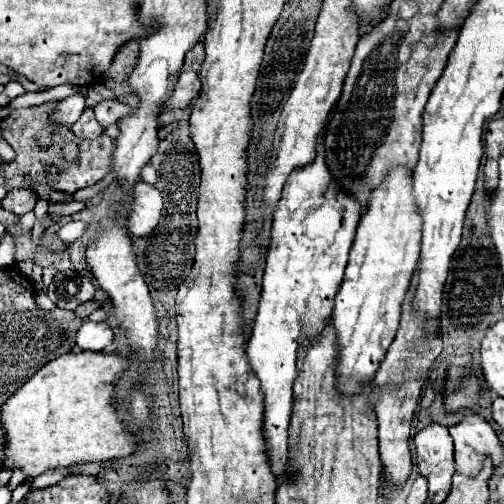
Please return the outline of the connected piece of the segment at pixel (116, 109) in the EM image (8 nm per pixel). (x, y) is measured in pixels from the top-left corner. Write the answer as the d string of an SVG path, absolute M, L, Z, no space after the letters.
M103 99L99 105L93 107L93 111L95 111L99 125L105 129L113 125L117 117L123 117L125 113L129 113L129 105L123 105L119 99Z

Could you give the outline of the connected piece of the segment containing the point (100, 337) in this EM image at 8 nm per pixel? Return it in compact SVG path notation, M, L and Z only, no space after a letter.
M85 321L79 331L77 331L77 339L75 343L83 349L83 351L101 351L105 349L109 343L113 341L113 331L107 323L93 323L93 321Z

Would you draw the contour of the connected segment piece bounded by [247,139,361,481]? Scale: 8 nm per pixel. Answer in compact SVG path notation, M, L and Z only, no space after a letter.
M321 139L313 165L291 173L283 187L279 207L273 215L273 243L267 253L259 311L247 341L247 361L263 393L263 425L275 481L281 481L287 465L287 427L293 405L291 387L297 377L297 353L305 339L319 337L327 327L333 297L343 281L349 249L361 219L357 201L345 193L335 199L325 197L329 177Z

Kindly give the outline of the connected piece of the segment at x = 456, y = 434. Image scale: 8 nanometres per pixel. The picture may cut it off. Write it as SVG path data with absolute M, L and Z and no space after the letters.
M469 413L457 425L449 427L455 441L455 463L465 475L475 475L481 469L483 457L493 455L493 465L501 463L501 443L491 427L491 423L481 413Z

